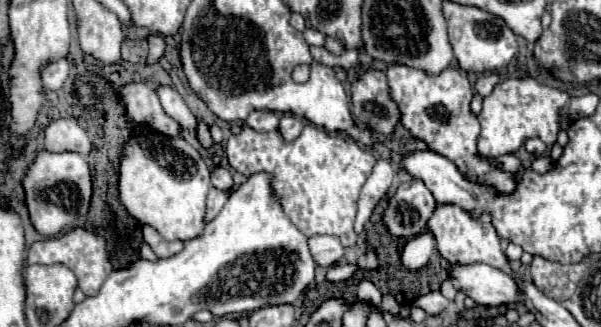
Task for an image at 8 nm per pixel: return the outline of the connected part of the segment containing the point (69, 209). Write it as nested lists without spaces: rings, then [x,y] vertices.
[[[37,152],[35,160],[23,174],[25,204],[33,228],[43,238],[55,238],[67,230],[79,226],[89,212],[91,202],[91,174],[87,158],[75,152]]]

